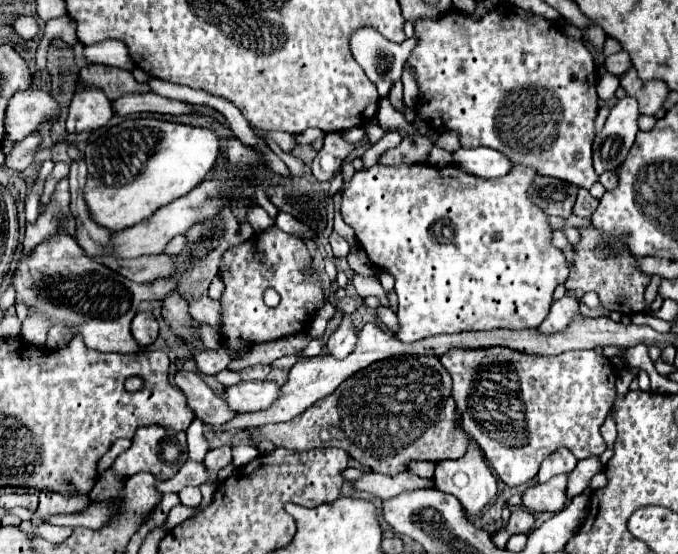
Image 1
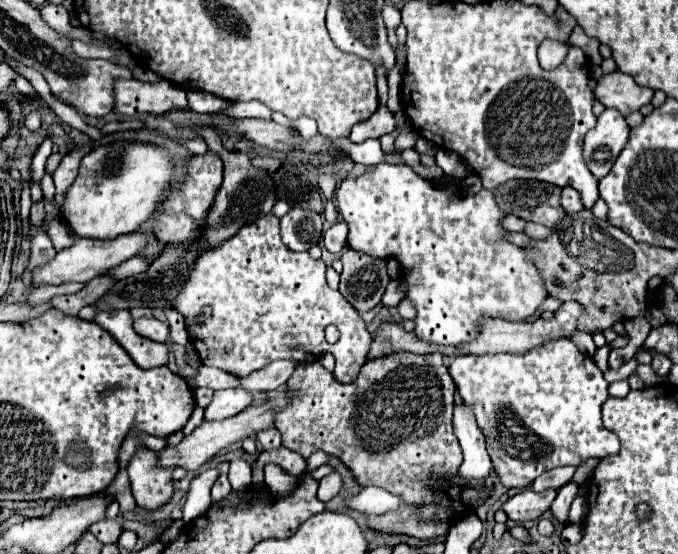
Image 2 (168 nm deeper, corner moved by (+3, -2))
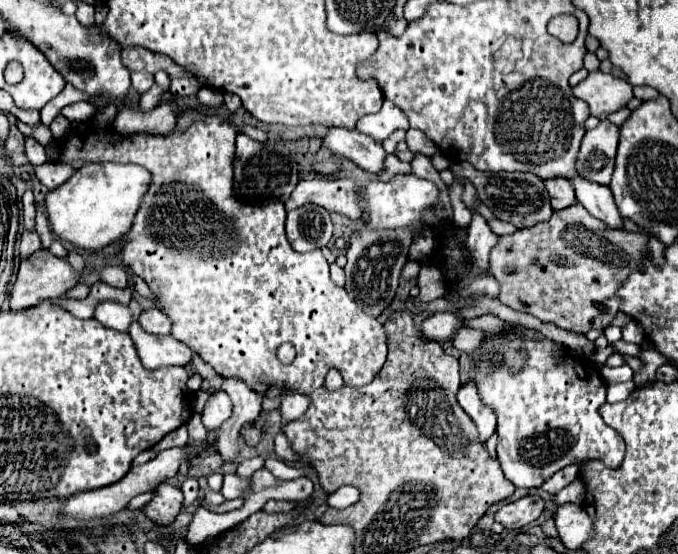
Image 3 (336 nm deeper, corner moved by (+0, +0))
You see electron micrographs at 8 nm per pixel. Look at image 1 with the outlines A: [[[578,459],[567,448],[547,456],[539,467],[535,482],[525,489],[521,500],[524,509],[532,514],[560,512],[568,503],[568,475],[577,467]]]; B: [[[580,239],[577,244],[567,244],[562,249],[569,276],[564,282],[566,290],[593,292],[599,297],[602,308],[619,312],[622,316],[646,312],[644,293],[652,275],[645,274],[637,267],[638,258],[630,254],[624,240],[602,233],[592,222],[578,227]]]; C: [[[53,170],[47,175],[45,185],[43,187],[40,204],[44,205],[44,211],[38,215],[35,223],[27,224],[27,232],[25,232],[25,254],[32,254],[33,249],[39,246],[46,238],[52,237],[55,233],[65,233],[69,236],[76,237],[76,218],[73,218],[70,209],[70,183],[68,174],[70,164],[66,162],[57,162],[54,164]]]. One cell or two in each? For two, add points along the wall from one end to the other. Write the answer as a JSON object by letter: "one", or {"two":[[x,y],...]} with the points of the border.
{"A":{"two":[[567,475],[558,473],[546,481],[535,482]]},"B":"one","C":{"two":[[67,177],[63,177],[55,185],[51,197],[44,205]]}}

